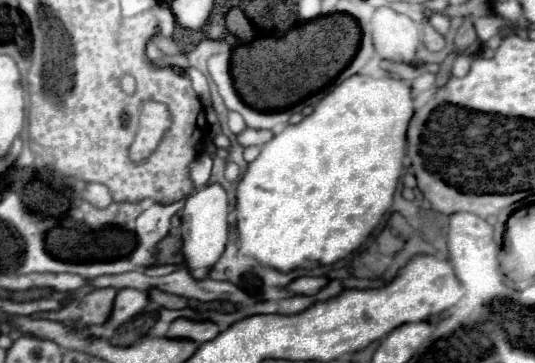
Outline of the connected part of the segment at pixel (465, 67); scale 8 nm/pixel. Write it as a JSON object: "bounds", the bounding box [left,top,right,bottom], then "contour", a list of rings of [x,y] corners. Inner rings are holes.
{"bounds":[452,56,472,76],"contour":[[[458,56],[456,62],[454,62],[454,66],[452,66],[452,74],[454,74],[454,76],[464,76],[464,74],[468,74],[470,64],[472,64],[472,58],[468,58],[468,56]]]}

